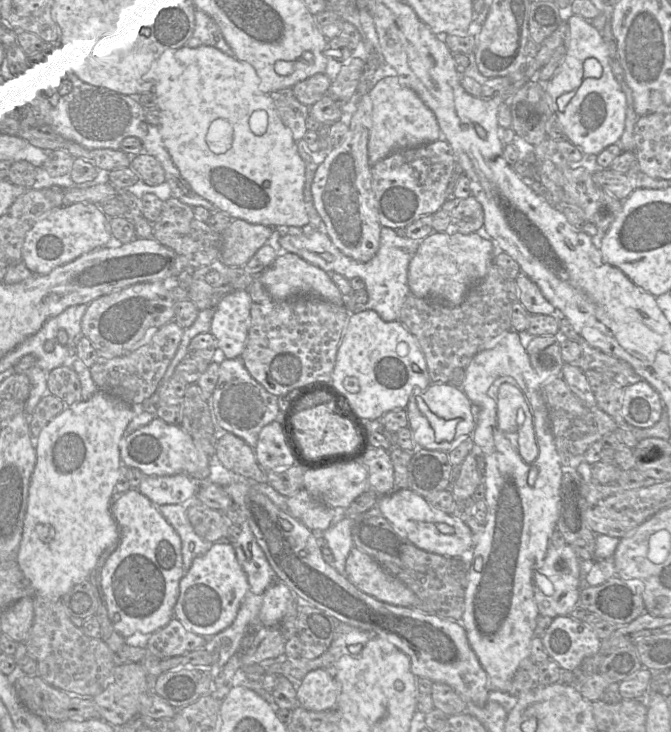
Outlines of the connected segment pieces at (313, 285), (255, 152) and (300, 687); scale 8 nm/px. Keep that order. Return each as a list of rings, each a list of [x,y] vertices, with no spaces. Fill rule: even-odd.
[[[279,252],[274,262],[262,271],[259,276],[269,294],[276,300],[314,296],[336,305],[341,306],[344,304],[343,295],[330,274],[290,252]]]
[[[202,44],[196,47],[183,45],[180,48],[170,46],[160,46],[157,49],[156,59],[156,77],[152,87],[156,104],[160,111],[159,131],[163,143],[170,154],[173,163],[178,168],[182,178],[187,182],[190,188],[201,197],[210,201],[217,210],[228,214],[232,219],[241,219],[251,224],[261,224],[268,227],[303,227],[309,224],[309,218],[305,209],[303,190],[305,183],[305,164],[301,159],[296,141],[294,141],[291,131],[283,124],[273,100],[269,94],[259,90],[260,79],[254,68],[247,62],[241,61],[234,56],[228,56],[216,47]],[[256,110],[264,111],[266,114],[267,125],[262,134],[254,134],[249,127],[249,116]],[[216,118],[226,119],[233,128],[233,141],[231,147],[223,154],[213,153],[206,143],[206,132],[212,120]]]
[[[317,669],[305,675],[297,683],[297,706],[322,712],[336,708],[340,686],[331,671]]]

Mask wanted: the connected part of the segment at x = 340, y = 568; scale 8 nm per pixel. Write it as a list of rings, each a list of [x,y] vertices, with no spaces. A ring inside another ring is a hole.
[[[377,505],[358,516],[344,516],[336,524],[332,524],[324,531],[312,530],[315,538],[323,536],[327,540],[328,546],[334,556],[334,568],[341,575],[345,576],[346,559],[354,547],[351,532],[356,518],[376,515],[381,515]]]

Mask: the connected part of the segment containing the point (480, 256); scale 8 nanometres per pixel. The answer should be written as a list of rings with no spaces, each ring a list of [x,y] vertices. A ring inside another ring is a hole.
[[[433,231],[421,240],[409,263],[410,294],[447,306],[458,306],[471,288],[485,278],[497,251],[491,240],[482,238],[477,232],[462,234],[454,231]]]

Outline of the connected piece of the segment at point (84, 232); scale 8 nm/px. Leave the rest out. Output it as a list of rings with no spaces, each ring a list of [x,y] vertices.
[[[74,203],[56,207],[37,220],[27,232],[22,246],[21,262],[34,275],[45,275],[82,254],[109,247],[112,234],[109,218],[93,203]]]

